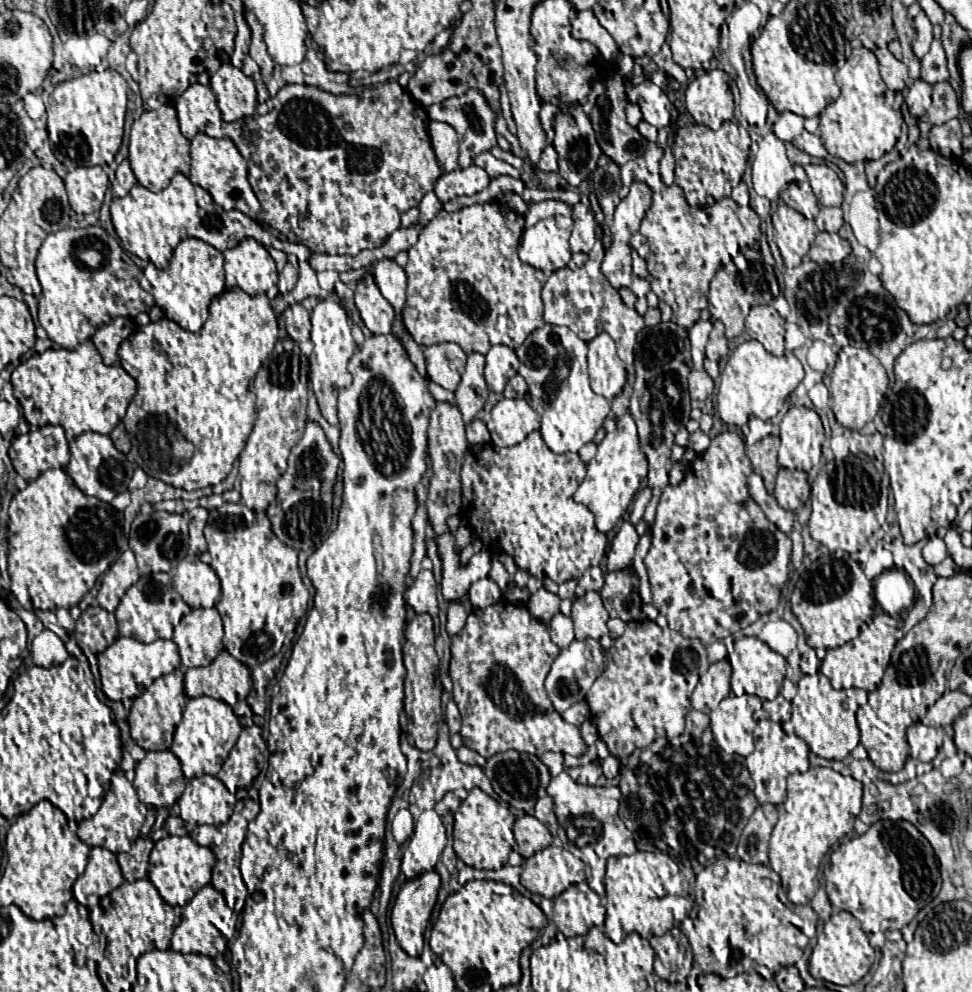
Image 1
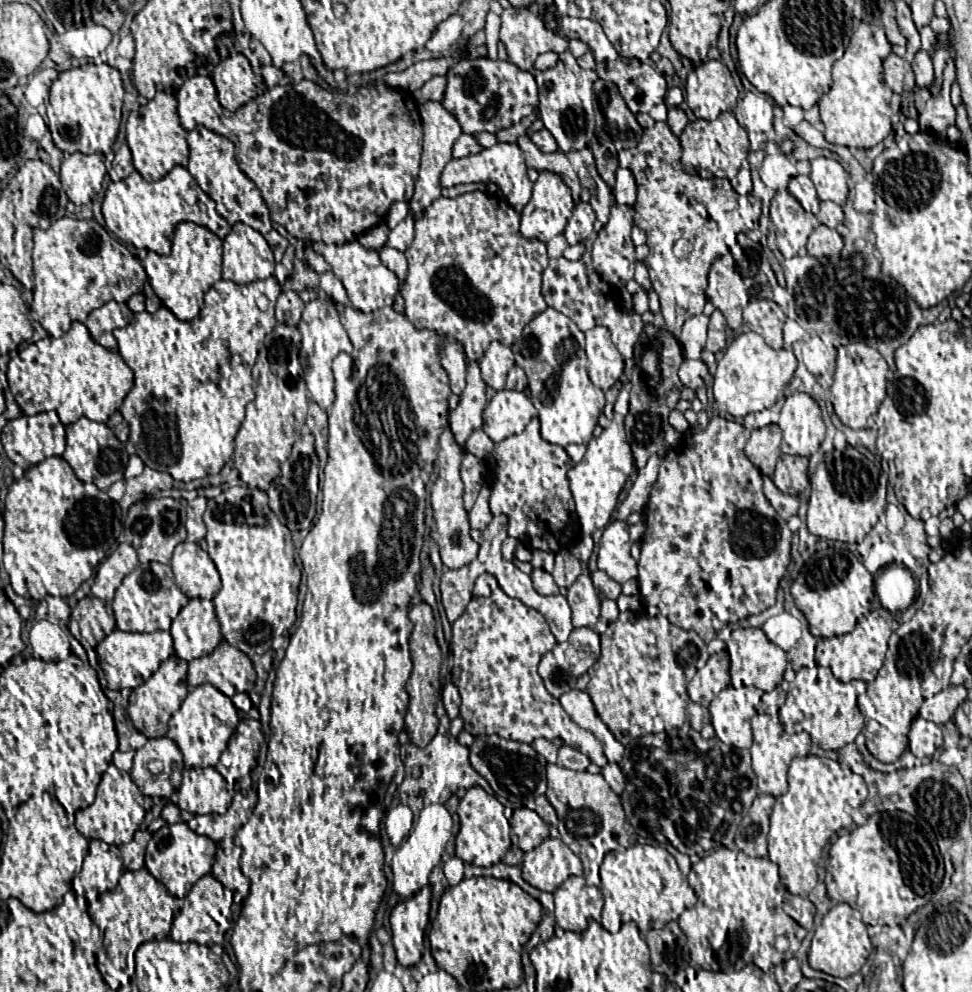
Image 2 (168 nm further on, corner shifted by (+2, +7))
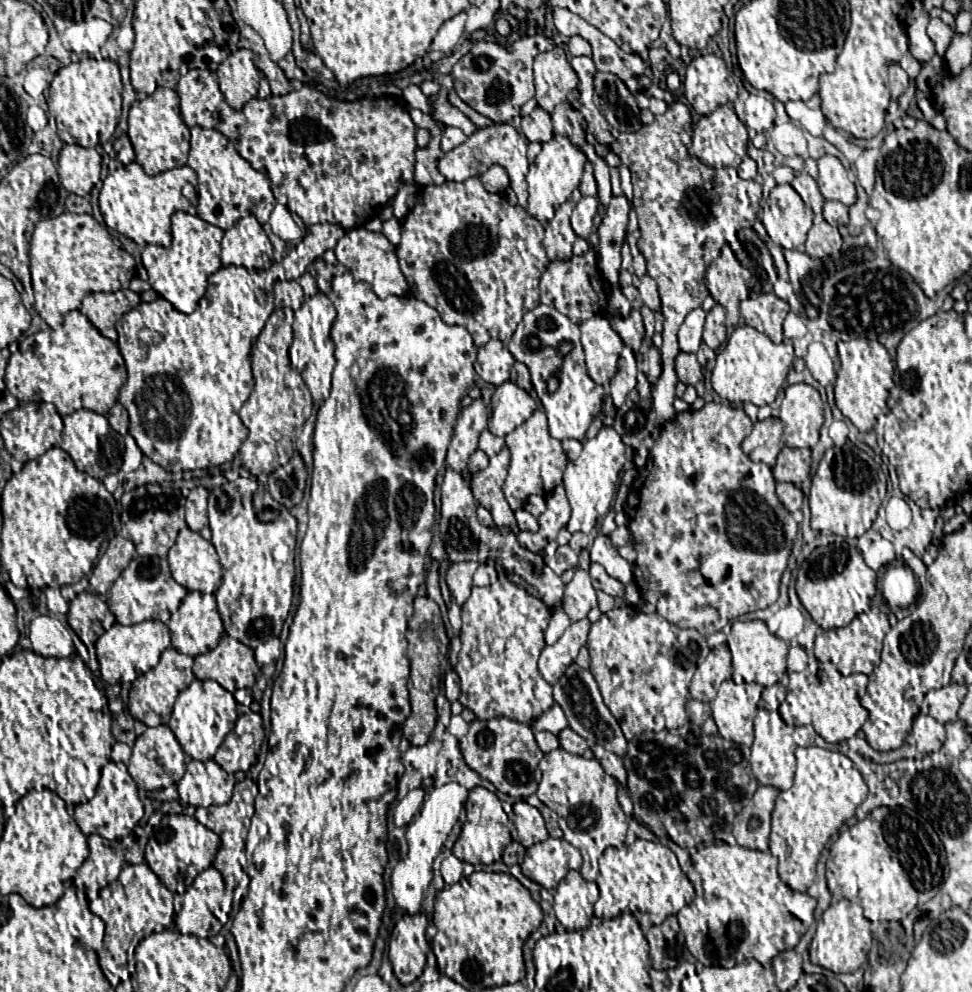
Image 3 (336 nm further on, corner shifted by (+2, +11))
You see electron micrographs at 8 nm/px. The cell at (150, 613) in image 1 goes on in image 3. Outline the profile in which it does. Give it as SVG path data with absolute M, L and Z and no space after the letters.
M136 556L124 568L120 578L112 584L108 606L110 606L112 614L116 616L116 620L124 626L138 624L144 620L162 620L163 623L168 624L172 612L180 606L180 602L184 600L186 594L188 594L188 590L172 578L166 558Z

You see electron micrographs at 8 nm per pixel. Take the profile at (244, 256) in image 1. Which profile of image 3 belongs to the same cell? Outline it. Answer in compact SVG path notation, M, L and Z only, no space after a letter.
M250 214L240 218L222 238L222 266L244 266L248 270L264 270L272 260L272 244L260 222Z

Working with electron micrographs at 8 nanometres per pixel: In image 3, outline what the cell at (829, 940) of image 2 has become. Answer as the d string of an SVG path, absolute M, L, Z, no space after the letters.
M840 900L832 904L818 922L816 934L810 944L810 960L812 964L818 964L834 973L854 972L866 962L870 946L872 946L870 922L862 916L862 908L858 904L852 904L850 900Z

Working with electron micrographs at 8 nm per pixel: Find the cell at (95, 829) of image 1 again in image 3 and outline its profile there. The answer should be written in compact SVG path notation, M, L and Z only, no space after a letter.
M108 762L102 768L102 778L96 788L96 796L84 804L78 804L74 814L80 830L86 836L100 834L102 838L108 838L108 840L122 840L124 836L128 836L128 832L138 824L142 816L144 816L144 804L139 798L136 782L128 774L128 768L116 762Z

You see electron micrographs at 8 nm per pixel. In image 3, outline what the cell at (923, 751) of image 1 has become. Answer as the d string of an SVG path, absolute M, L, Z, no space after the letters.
M916 716L914 718L914 728L912 728L912 736L916 740L916 748L922 754L932 754L938 752L946 740L946 732L944 732L944 724L936 722L932 716Z

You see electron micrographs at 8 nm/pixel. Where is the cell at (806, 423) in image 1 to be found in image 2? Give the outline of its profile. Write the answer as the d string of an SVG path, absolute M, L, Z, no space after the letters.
M794 392L786 398L780 410L782 440L790 448L790 454L812 456L824 440L824 420L818 404L804 392Z

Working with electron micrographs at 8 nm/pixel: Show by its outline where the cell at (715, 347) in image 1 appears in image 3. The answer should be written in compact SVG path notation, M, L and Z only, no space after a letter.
M716 304L708 316L706 316L706 324L704 324L704 342L712 348L718 350L724 342L726 342L726 326L724 326L724 308L720 304Z

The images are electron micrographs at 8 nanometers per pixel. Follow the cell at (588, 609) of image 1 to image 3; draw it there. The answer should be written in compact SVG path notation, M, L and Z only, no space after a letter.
M578 568L574 578L566 584L562 606L572 622L586 618L590 608L596 606L596 590L592 588L590 574L586 570Z

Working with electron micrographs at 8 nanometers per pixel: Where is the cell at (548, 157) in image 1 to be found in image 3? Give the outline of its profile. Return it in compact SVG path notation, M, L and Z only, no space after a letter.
M536 106L528 116L522 118L522 132L530 142L548 142L552 140L554 132L552 132L552 120L550 114L544 112L544 108Z

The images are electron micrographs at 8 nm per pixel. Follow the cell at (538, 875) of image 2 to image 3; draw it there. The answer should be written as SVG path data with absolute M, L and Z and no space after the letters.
M548 838L526 850L522 872L532 882L554 890L556 884L569 870L579 870L582 856L572 844L563 838Z

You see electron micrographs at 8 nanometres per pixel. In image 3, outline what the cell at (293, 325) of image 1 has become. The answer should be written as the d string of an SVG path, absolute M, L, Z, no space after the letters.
M294 280L276 282L273 292L275 305L278 306L278 308L288 306L288 308L292 308L292 310L296 312L304 301L303 289L300 284Z

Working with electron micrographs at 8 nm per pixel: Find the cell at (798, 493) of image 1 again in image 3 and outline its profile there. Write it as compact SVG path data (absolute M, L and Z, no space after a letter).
M784 446L772 468L776 482L792 482L800 486L810 476L810 450Z

